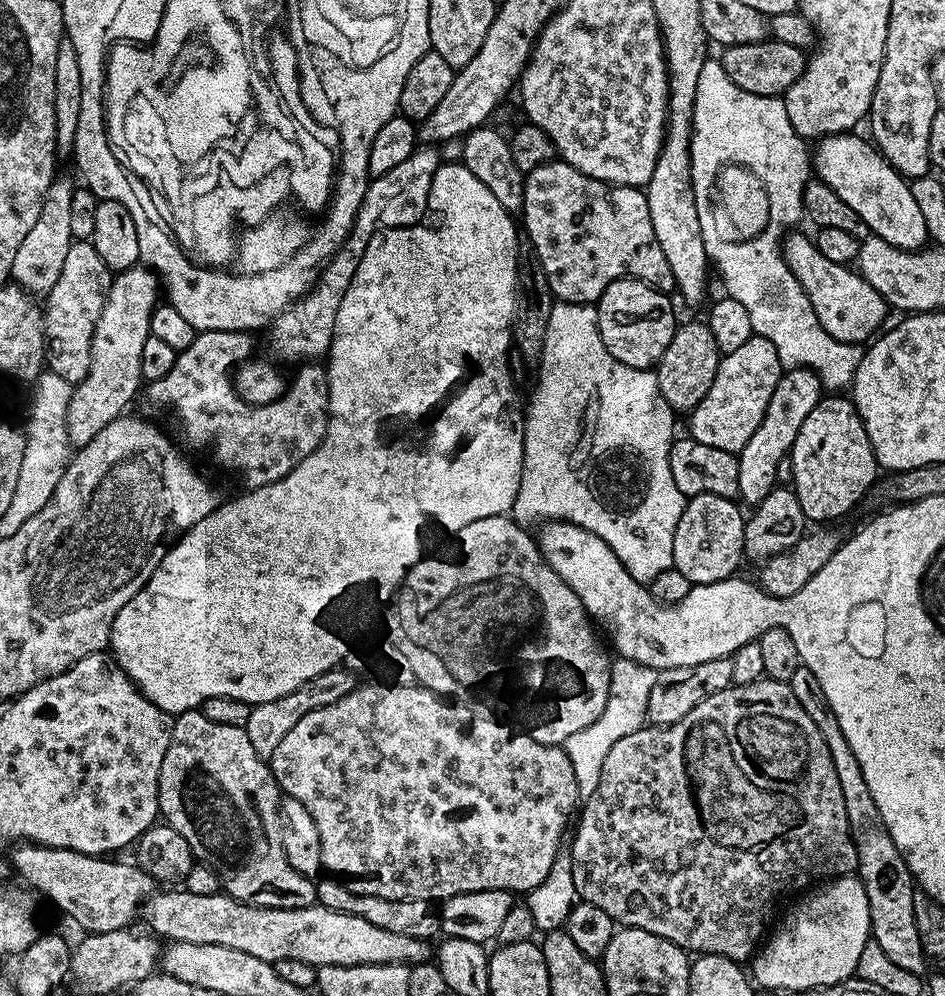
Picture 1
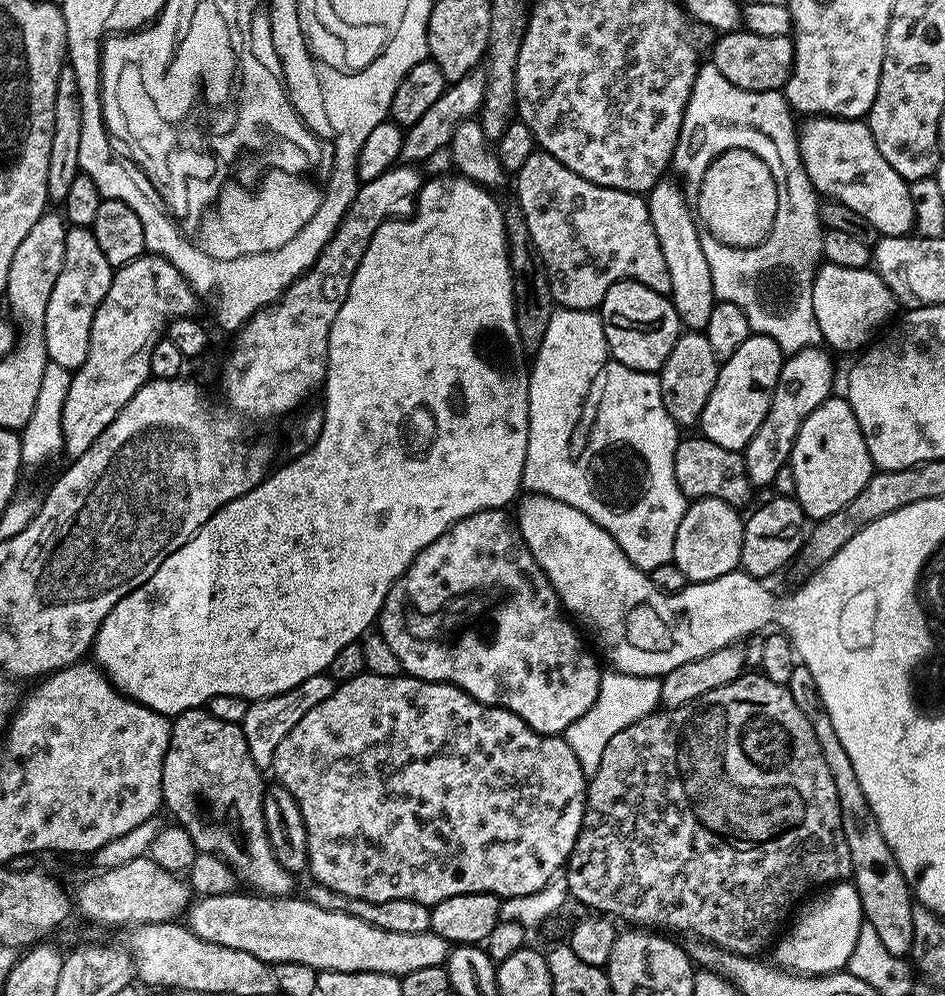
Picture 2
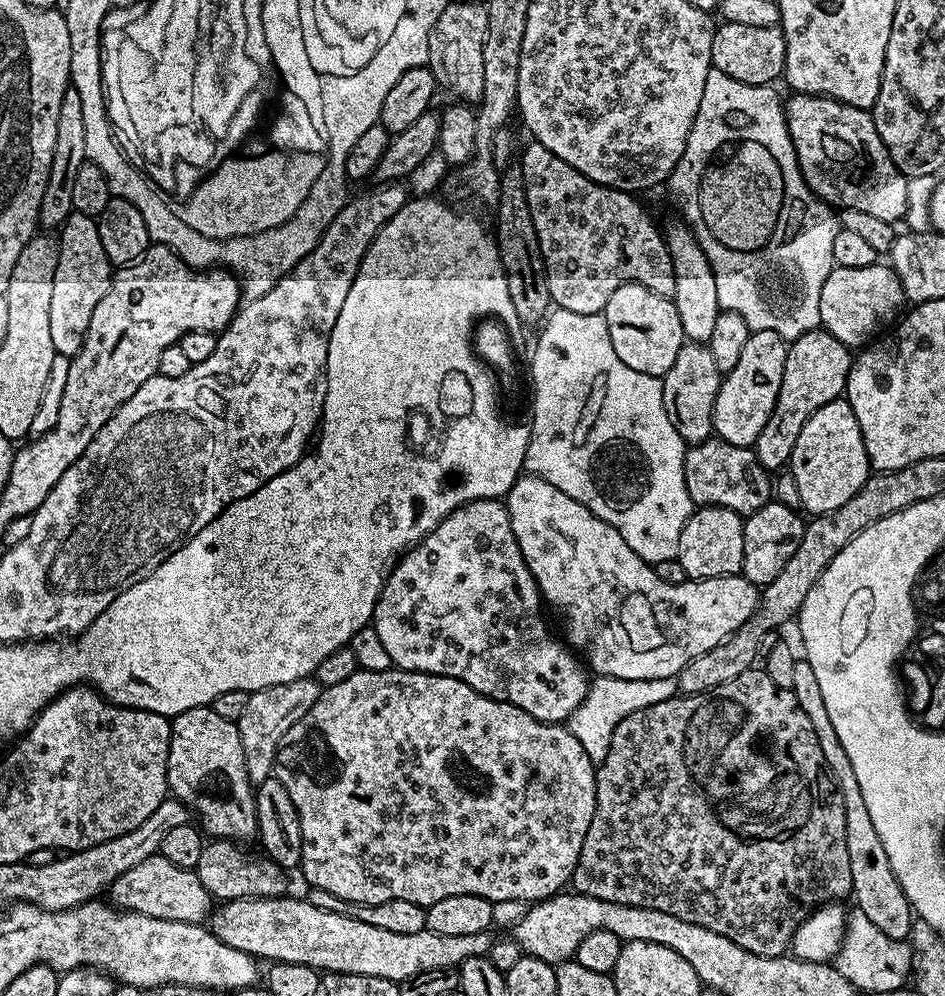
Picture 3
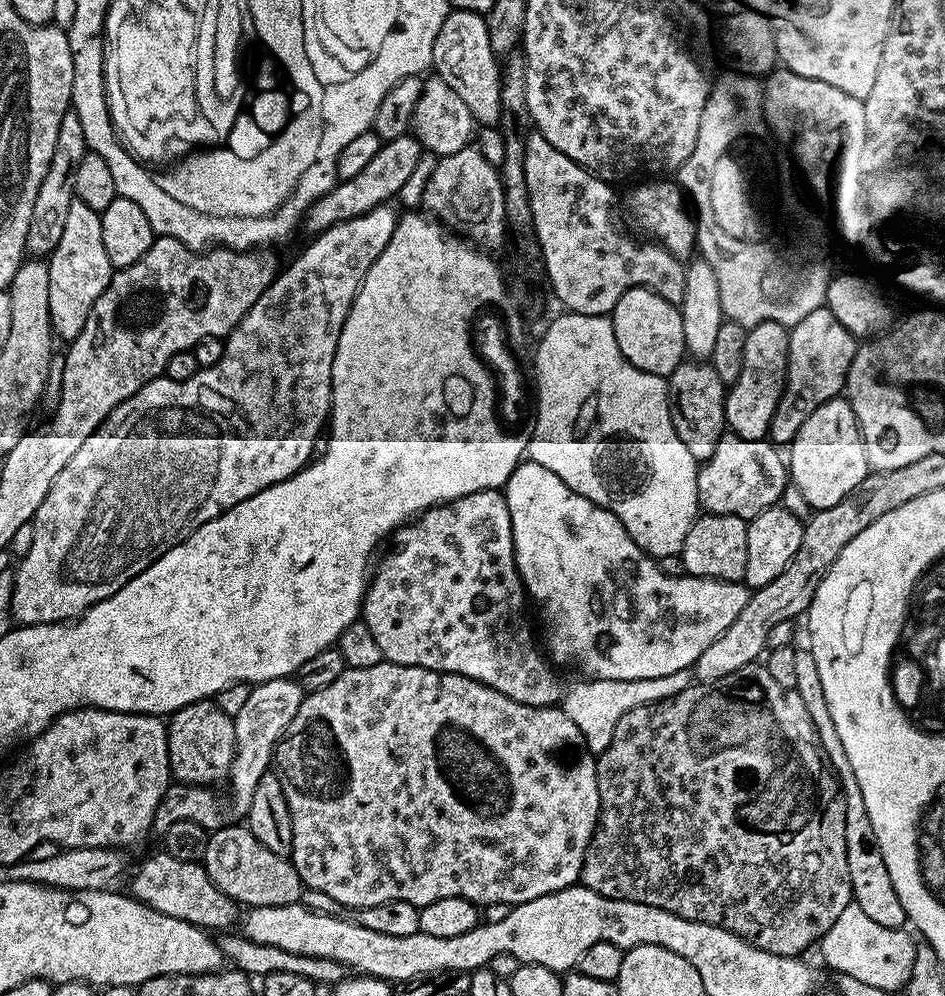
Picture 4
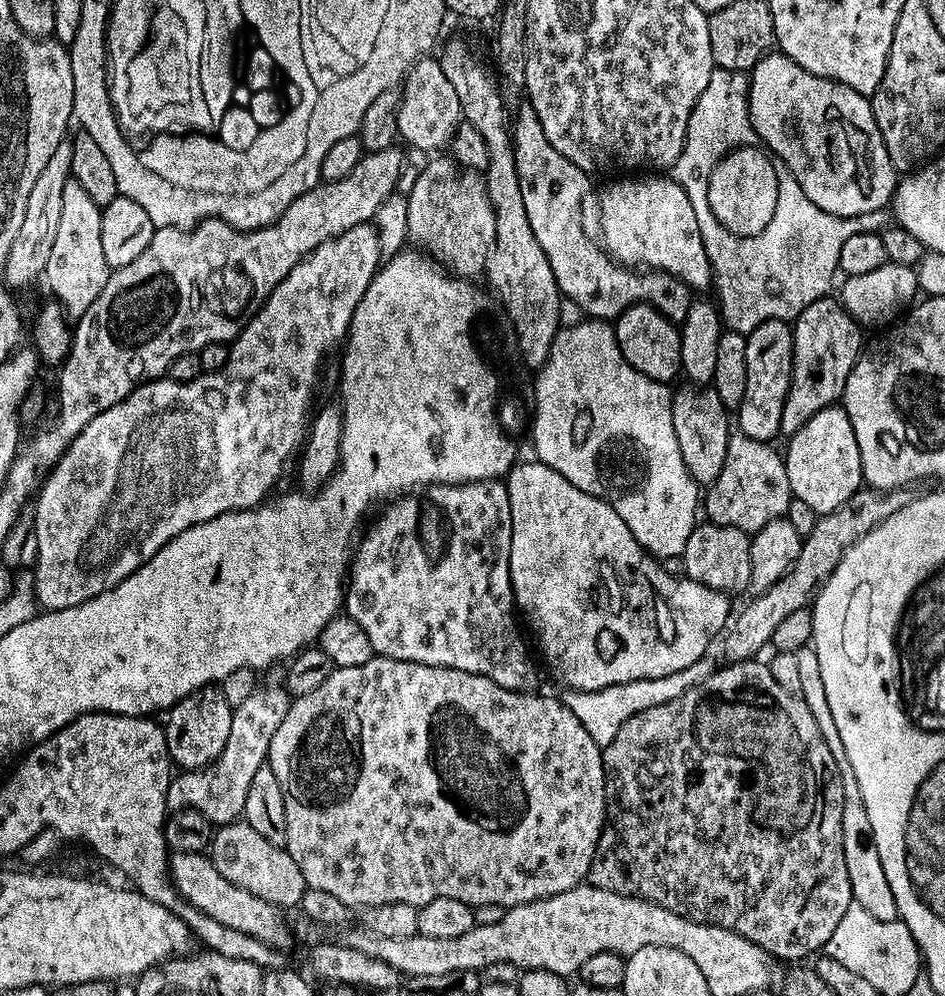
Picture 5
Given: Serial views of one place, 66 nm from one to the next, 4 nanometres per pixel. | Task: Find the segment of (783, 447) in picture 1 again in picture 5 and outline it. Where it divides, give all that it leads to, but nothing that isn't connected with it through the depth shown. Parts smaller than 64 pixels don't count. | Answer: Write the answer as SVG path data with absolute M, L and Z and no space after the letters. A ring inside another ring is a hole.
M836 298L816 300L796 317L792 329L792 385L782 406L780 423L780 431L785 437L793 436L818 414L818 410L833 407L843 397L850 370L854 370L862 355L860 331L861 325Z

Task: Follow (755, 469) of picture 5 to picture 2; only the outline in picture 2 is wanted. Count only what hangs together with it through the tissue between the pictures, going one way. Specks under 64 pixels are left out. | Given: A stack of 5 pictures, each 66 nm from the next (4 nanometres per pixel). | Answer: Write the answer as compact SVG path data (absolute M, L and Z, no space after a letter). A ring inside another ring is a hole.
M693 434L689 440L688 437L681 439L676 445L674 478L678 478L678 486L689 501L718 498L740 510L754 493L743 455L734 450L726 450L726 446L718 446L718 442L710 442L699 434Z

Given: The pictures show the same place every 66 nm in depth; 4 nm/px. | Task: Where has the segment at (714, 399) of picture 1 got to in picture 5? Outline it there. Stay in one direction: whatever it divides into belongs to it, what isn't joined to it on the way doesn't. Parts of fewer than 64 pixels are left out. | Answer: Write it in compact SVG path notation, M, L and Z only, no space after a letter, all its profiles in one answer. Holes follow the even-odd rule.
M767 320L758 325L753 332L747 333L746 394L742 394L742 402L734 416L735 423L736 420L740 423L739 435L765 442L775 441L775 436L781 435L782 406L786 402L786 394L792 385L792 351L794 350L792 329L793 325L787 320Z

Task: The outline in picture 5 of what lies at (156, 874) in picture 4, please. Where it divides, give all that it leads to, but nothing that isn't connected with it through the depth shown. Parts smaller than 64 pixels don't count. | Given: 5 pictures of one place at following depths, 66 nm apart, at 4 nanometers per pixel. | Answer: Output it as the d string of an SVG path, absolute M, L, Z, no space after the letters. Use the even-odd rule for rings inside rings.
M204 852L194 854L175 853L170 860L170 875L172 885L176 887L181 898L190 906L202 910L210 918L222 922L222 926L230 926L230 930L242 930L242 934L250 934L258 938L263 944L283 949L288 940L288 932L284 929L281 909L276 905L250 894L250 890L242 890L242 886L234 886L234 882L226 882L222 874Z

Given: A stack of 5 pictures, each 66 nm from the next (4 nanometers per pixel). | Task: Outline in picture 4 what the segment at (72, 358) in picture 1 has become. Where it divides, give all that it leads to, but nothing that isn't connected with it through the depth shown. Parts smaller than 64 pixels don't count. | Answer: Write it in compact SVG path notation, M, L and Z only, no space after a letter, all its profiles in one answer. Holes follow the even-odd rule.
M73 199L70 214L66 214L62 238L58 238L58 246L54 246L47 261L50 270L52 331L59 339L61 336L64 342L71 342L78 338L78 334L82 334L82 326L86 326L86 318L90 318L94 302L98 302L114 275L110 258L106 258L106 246L102 242L100 213L90 210L86 202Z

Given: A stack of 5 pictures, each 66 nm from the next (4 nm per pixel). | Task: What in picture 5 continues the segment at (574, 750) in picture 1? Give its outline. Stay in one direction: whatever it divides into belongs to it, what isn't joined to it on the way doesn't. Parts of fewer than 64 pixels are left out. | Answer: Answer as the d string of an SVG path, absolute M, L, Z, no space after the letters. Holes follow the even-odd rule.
M705 658L694 662L694 666L686 666L686 670L678 670L674 674L666 674L662 678L646 678L645 680L635 680L634 682L622 682L614 686L606 686L602 690L590 690L589 692L578 692L568 690L563 693L564 705L574 713L574 718L586 726L586 734L594 738L598 745L606 745L614 739L614 734L622 730L622 722L634 718L642 710L650 710L650 706L662 706L662 702L670 702L690 686L702 682L714 670L711 659Z

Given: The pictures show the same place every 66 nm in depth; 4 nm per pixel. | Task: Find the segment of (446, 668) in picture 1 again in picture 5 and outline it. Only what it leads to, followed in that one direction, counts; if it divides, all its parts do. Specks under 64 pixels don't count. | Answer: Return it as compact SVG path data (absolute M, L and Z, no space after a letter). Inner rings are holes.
M503 479L495 480L472 480L469 484L434 484L427 489L429 505L435 506L443 513L443 519L446 521L446 539L444 541L443 551L439 553L437 564L432 564L433 557L423 544L423 539L418 531L420 526L420 517L422 506L412 494L405 494L399 498L393 499L387 505L388 508L372 525L369 523L363 529L358 543L354 548L354 555L350 560L350 579L346 584L346 612L366 630L366 638L370 638L370 646L373 653L377 656L394 658L402 662L418 662L426 666L442 666L443 668L453 668L462 670L470 674L478 674L498 682L506 690L522 692L533 687L536 676L532 673L532 660L528 657L528 648L524 645L524 640L520 637L520 632L516 629L516 620L518 624L518 609L516 599L512 593L512 579L510 578L510 538L512 537L512 519L510 518L510 494L508 485Z

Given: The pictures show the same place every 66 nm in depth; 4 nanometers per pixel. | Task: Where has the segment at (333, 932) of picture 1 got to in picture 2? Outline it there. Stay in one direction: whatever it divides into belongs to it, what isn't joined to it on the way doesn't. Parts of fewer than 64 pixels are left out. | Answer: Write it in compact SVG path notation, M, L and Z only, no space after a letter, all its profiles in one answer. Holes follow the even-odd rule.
M237 890L230 894L193 899L186 913L187 928L206 942L230 946L230 950L246 950L246 954L254 954L254 958L265 960L273 966L282 962L302 962L306 966L325 972L385 972L401 977L410 974L410 970L423 970L426 966L444 964L448 958L448 940L430 930L422 934L394 934L394 930L370 926L370 922L362 922L362 918L338 914L334 910L322 910L322 906L314 906L307 898L296 900L297 898L277 898L259 894L243 896L242 892Z

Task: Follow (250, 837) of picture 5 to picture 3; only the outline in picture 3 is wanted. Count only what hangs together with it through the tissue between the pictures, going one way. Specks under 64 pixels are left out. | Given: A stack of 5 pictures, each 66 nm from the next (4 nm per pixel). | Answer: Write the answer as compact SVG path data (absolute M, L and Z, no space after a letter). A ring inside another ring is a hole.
M212 838L205 843L195 872L208 893L220 902L283 897L287 893L284 891L288 888L289 873L263 855L251 856L240 848L243 847L231 840Z

